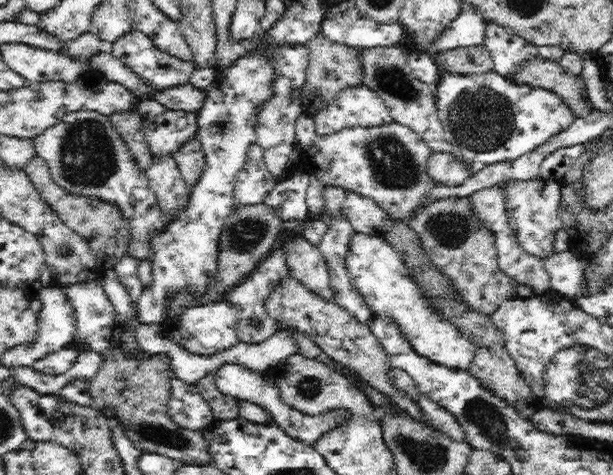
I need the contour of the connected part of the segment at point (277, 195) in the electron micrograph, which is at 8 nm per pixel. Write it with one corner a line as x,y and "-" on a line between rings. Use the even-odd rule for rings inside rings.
306,174
292,175
277,182
264,197
263,203
273,208
284,221
305,221
310,216
306,204
307,190
308,176

